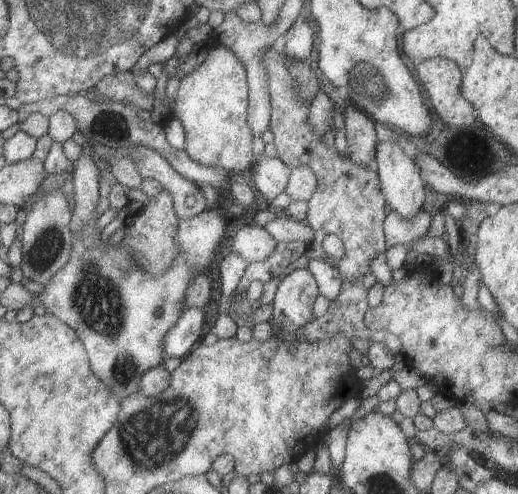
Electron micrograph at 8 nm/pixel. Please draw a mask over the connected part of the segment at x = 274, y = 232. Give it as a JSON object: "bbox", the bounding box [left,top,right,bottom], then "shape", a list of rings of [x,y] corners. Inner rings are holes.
{"bbox":[264,213,312,246],"shape":[[[277,213],[270,222],[264,226],[264,230],[278,241],[302,241],[308,246],[312,239],[312,229],[305,222],[297,221],[286,213]]]}

